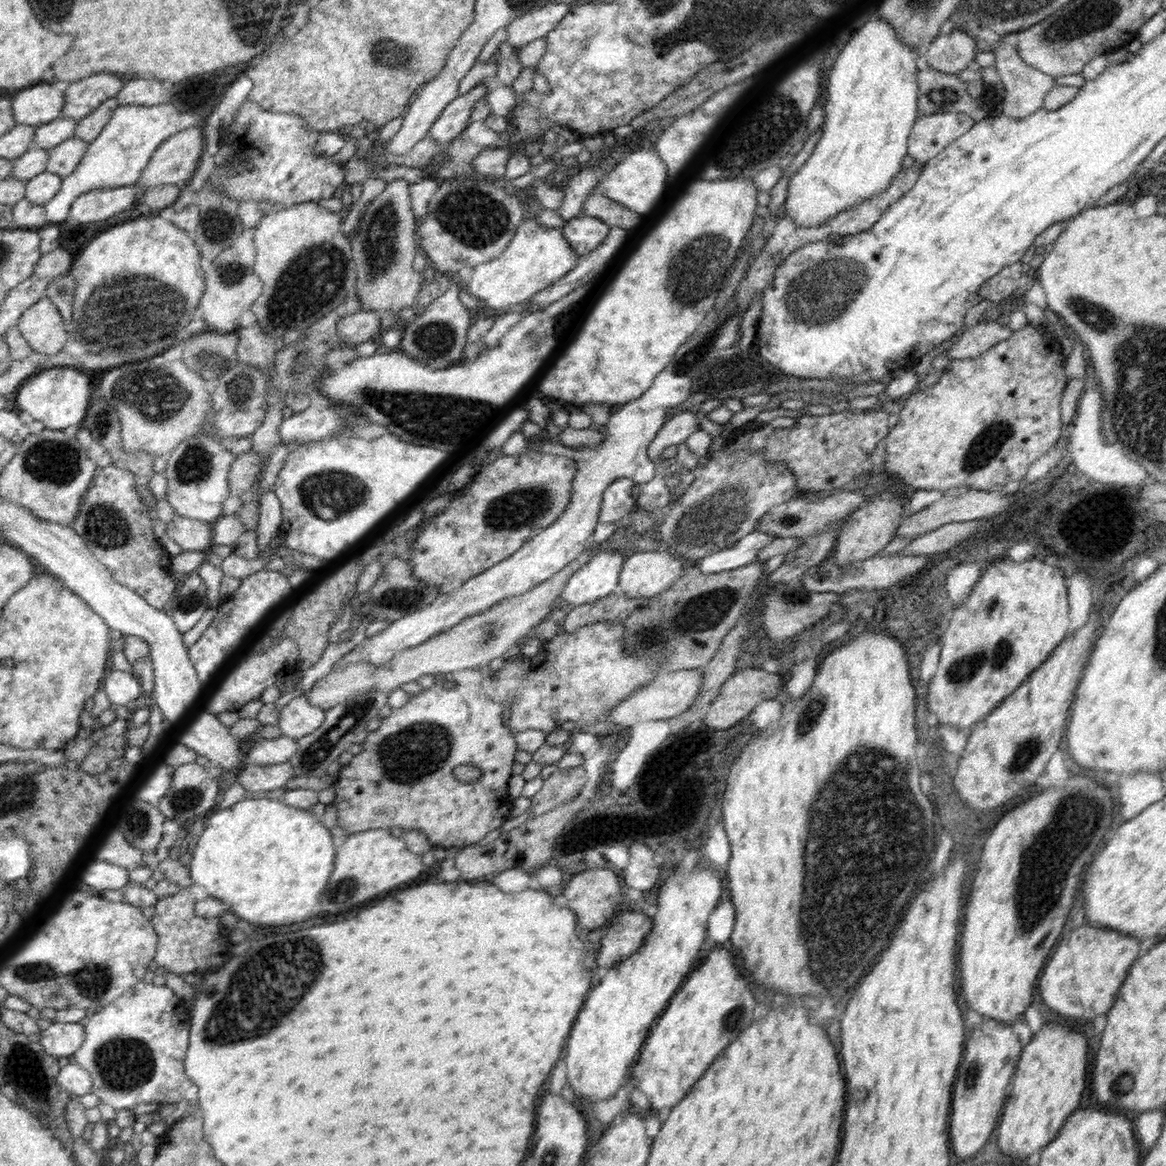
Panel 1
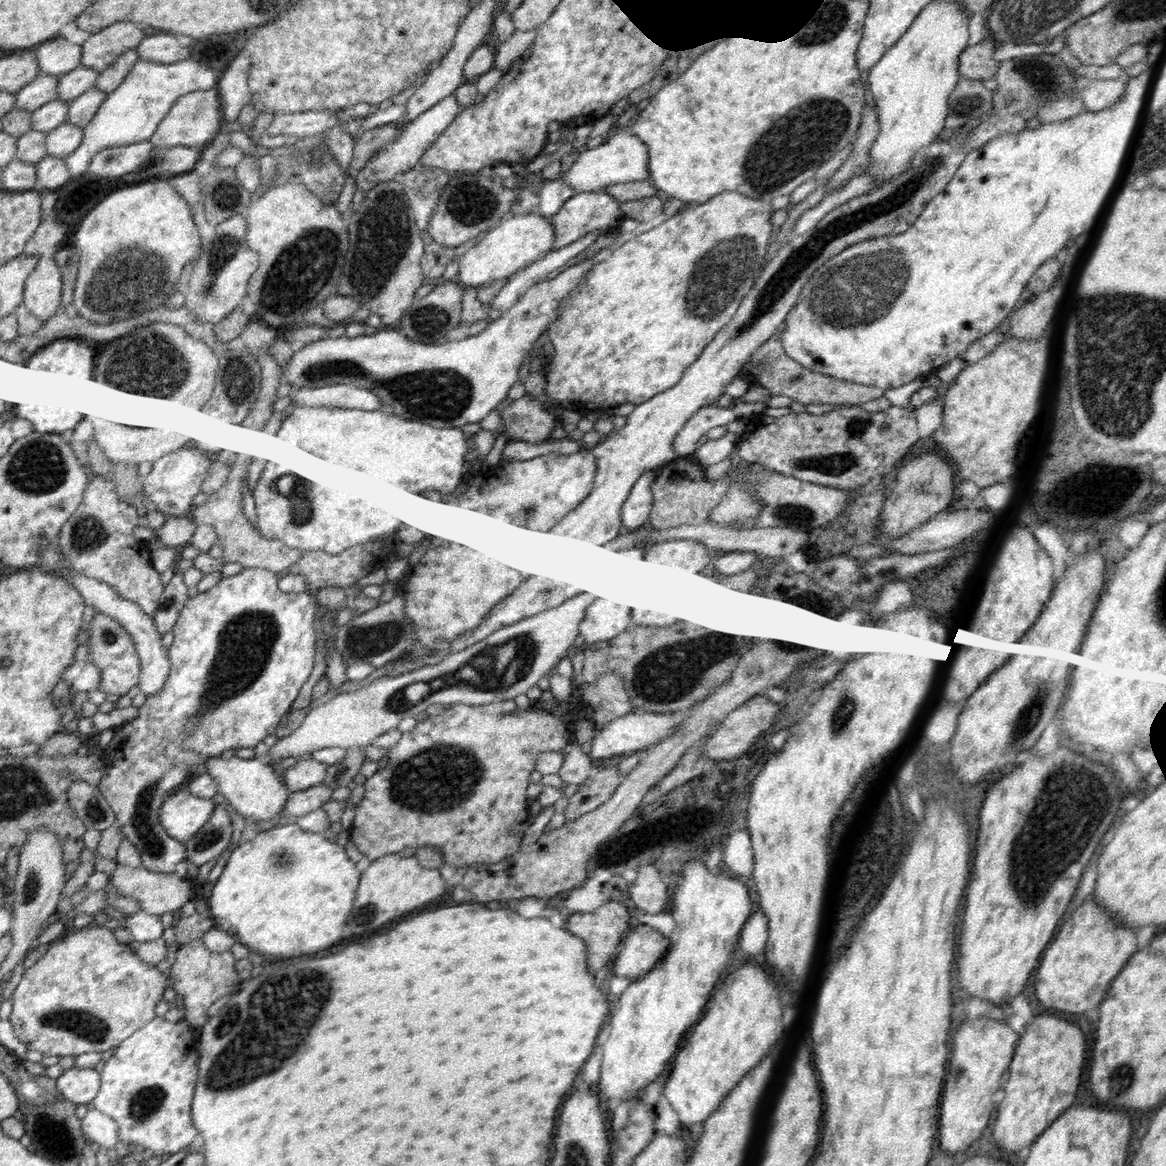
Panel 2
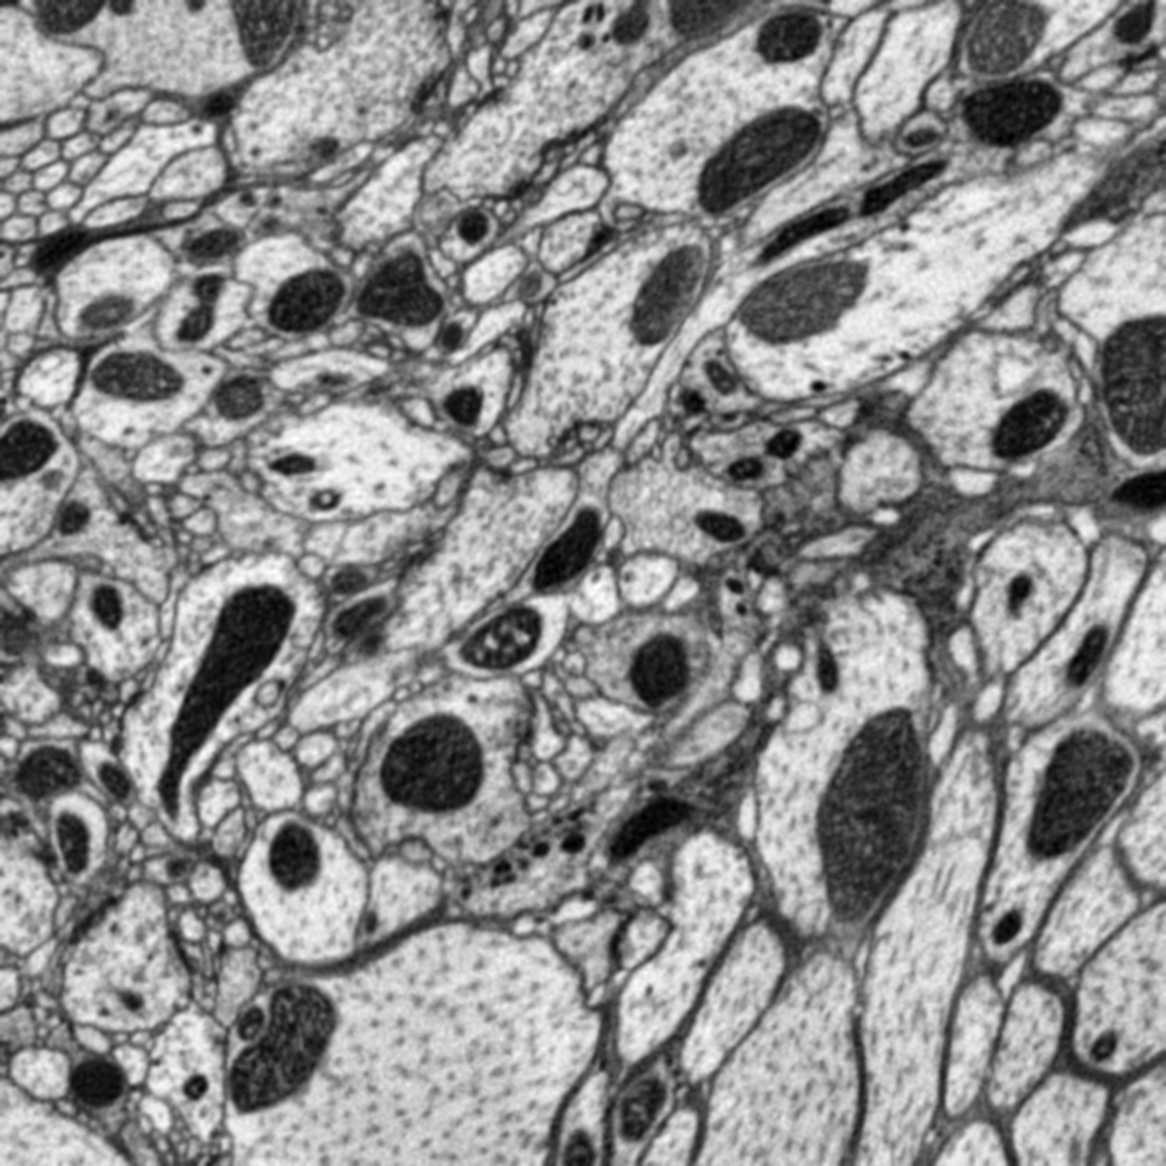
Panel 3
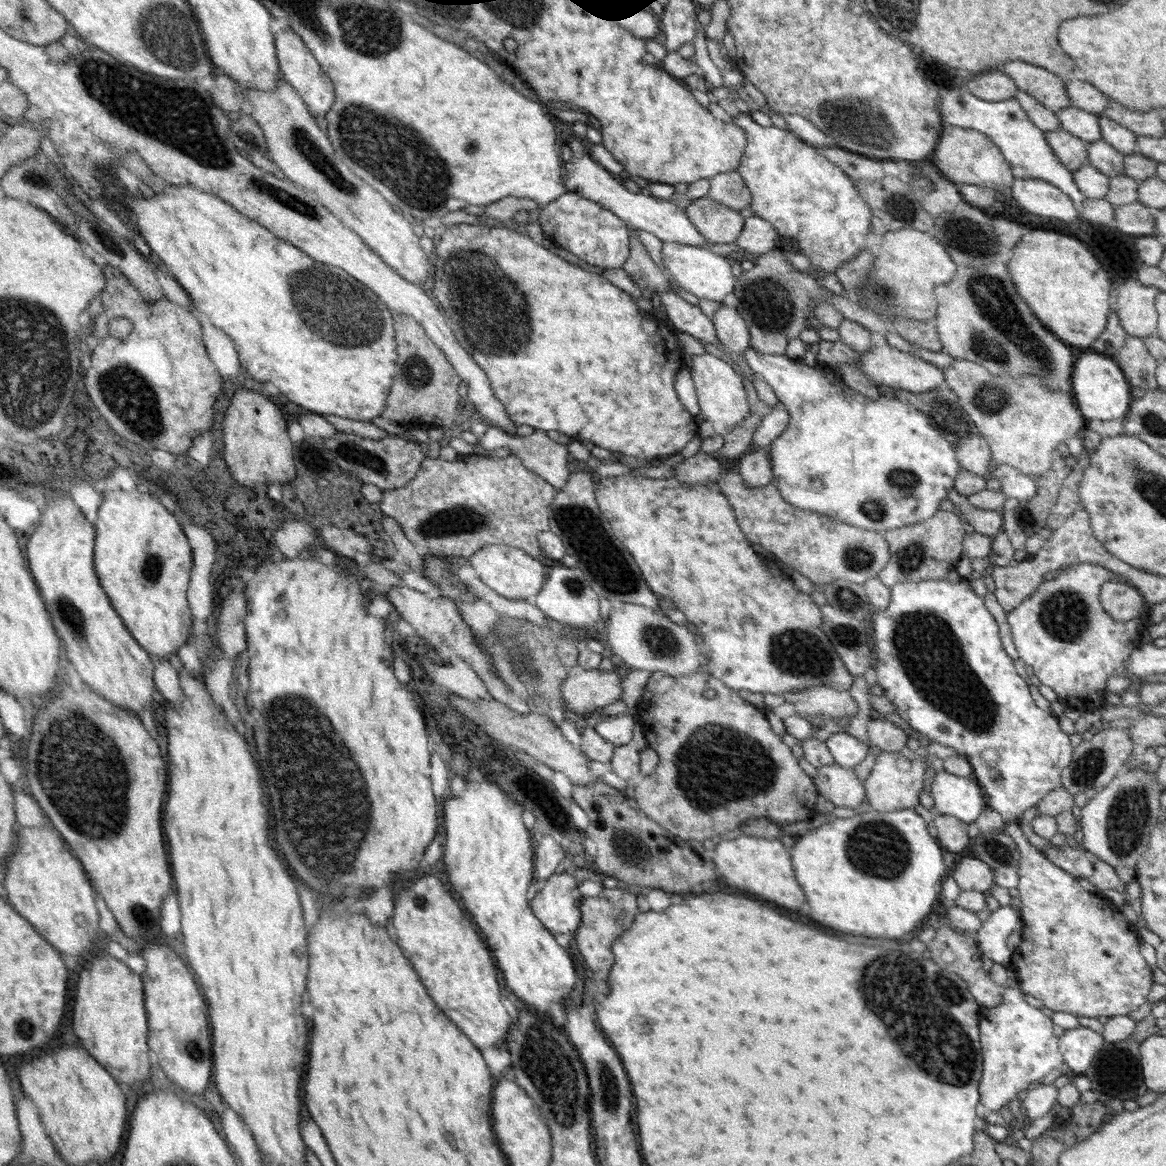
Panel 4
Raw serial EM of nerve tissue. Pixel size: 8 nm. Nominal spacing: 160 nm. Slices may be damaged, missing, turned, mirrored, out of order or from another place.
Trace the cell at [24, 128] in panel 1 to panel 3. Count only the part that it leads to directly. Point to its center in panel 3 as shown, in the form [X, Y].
[47, 153]

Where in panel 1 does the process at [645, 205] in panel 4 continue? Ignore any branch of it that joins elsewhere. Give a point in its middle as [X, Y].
[639, 185]

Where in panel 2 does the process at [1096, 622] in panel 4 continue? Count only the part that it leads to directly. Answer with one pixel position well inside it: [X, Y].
[112, 652]

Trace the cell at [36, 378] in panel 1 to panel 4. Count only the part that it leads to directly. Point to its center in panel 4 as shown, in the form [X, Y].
[1101, 392]

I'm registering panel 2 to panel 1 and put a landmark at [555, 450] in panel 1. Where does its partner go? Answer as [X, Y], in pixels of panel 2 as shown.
[581, 446]

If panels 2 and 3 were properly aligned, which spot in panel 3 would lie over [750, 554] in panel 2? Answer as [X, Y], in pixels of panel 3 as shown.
[712, 574]

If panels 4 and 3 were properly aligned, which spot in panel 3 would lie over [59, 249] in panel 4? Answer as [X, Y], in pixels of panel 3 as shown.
[1107, 262]

